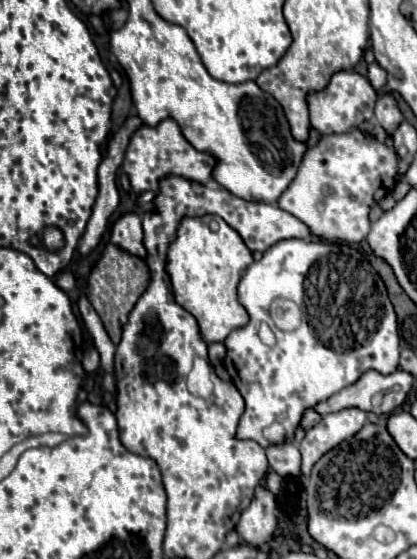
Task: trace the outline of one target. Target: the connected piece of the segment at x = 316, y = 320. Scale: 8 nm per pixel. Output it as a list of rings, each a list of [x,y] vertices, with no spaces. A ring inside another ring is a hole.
[[[286,239],[282,243],[276,243],[262,255],[260,261],[254,261],[246,269],[238,285],[238,299],[250,315],[250,323],[234,329],[224,341],[228,351],[224,361],[226,371],[246,401],[246,411],[242,413],[238,423],[238,439],[252,439],[266,447],[270,443],[262,431],[274,421],[282,423],[290,437],[308,407],[314,407],[318,401],[326,401],[330,395],[336,395],[344,387],[354,385],[370,369],[382,375],[390,375],[398,369],[398,319],[388,299],[386,285],[370,265],[370,261],[348,243],[324,243],[316,239]],[[274,299],[290,299],[302,309],[302,325],[298,329],[280,331],[274,327],[270,319],[270,305]],[[262,321],[266,321],[276,335],[274,347],[264,345],[258,337],[258,327]]]

